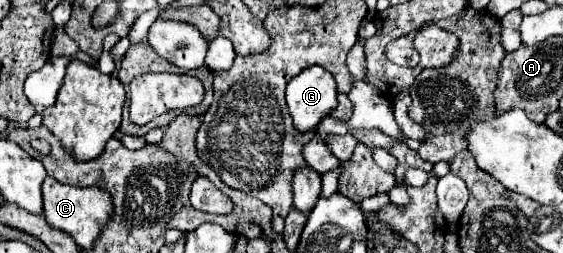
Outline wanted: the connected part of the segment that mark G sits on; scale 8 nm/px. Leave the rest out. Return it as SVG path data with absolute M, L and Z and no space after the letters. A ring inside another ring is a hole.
M308 67L296 75L286 87L286 103L292 115L292 125L298 133L318 127L336 107L336 81L322 67Z

